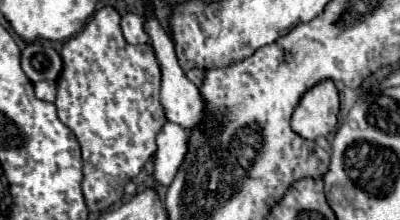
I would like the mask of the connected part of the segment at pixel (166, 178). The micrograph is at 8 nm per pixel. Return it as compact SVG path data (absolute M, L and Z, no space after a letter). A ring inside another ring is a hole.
M167 121L157 135L157 151L155 151L155 167L153 177L159 185L169 187L181 161L185 159L185 137L187 131L181 125L173 125Z

